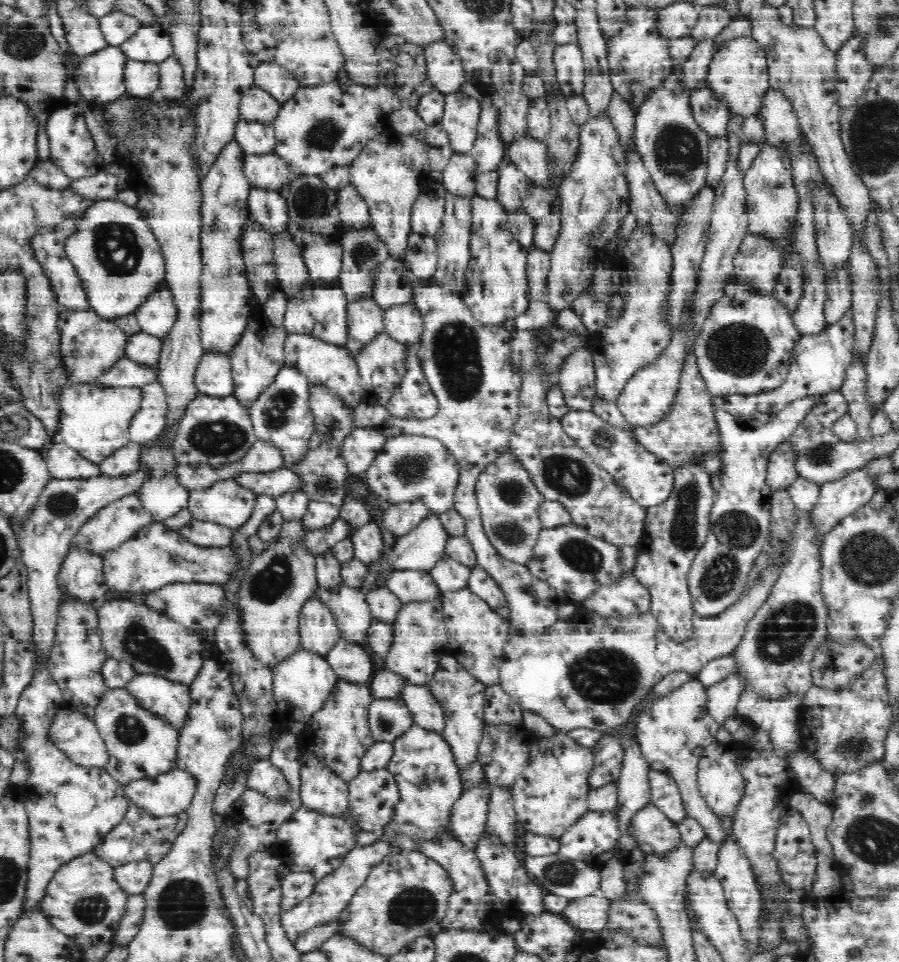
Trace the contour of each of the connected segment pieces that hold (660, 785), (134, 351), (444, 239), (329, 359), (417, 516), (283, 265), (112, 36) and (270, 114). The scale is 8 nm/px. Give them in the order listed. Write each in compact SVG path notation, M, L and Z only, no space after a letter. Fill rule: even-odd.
M650 771L651 802L653 807L662 811L673 823L680 824L687 813L675 780L660 771Z
M140 330L127 336L125 356L136 364L156 368L159 364L162 346L162 339L158 339L157 336L146 335Z
M446 194L445 214L439 232L435 238L438 251L438 268L432 277L436 283L451 293L460 294L466 286L468 264L471 258L469 240L472 230L471 199Z
M289 334L284 343L286 367L298 369L307 376L308 383L312 385L326 385L329 389L338 393L349 404L356 406L365 399L362 379L357 367L357 362L349 351L342 345L332 344L318 340L307 334Z
M422 502L395 504L383 512L381 524L394 539L400 539L426 520L430 513Z
M287 230L273 235L273 241L278 286L289 298L304 287L309 278L308 269L302 256L302 249Z
M119 10L101 16L99 25L107 44L114 47L119 47L120 44L129 40L142 26L137 18L128 16Z
M255 86L242 95L239 105L241 119L255 121L266 125L273 125L278 116L281 103L272 95Z

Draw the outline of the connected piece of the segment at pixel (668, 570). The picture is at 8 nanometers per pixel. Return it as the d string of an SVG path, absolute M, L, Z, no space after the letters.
M696 462L677 467L673 473L674 488L670 496L662 504L646 508L645 533L636 545L639 559L633 573L651 592L650 612L657 618L661 630L674 642L684 643L692 638L696 616L689 594L688 572L710 531L715 490L709 474Z

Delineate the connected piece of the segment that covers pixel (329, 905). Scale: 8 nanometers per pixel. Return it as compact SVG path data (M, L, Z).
M381 841L370 844L370 846L357 845L350 850L338 868L333 869L331 873L324 875L322 880L316 882L311 895L301 900L294 908L281 912L281 925L288 939L295 943L301 935L308 931L316 927L326 927L339 920L340 913L348 906L357 888L360 888L360 885L368 878L370 871L392 854L394 854L393 847Z

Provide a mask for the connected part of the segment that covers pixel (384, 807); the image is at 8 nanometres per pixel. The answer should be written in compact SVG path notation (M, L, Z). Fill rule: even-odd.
M382 768L376 771L360 771L356 778L348 781L348 809L358 817L358 828L364 831L381 832L384 824L393 816L395 807L401 802L400 793L394 777Z

